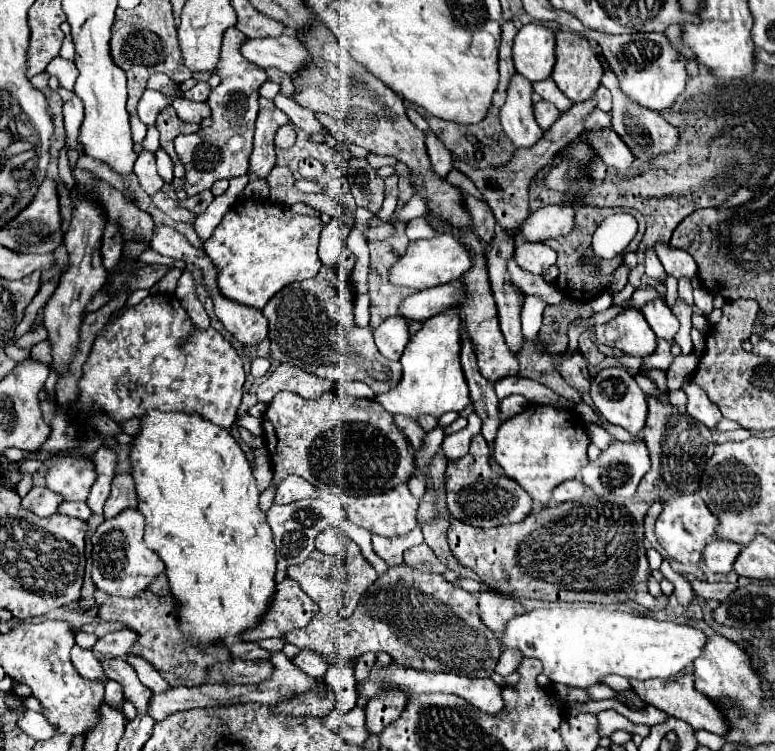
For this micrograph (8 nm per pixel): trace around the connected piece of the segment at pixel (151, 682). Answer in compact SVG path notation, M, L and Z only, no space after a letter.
M128 656L128 662L132 662L132 668L136 670L140 682L150 688L152 692L164 692L168 688L168 684L162 680L162 676L158 672L154 672L150 668L148 662L144 662L144 658L136 658L136 656Z

